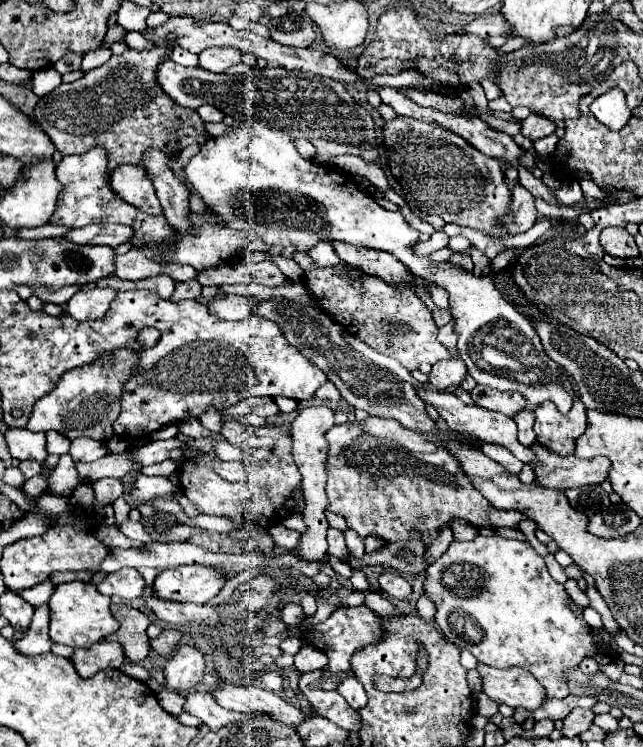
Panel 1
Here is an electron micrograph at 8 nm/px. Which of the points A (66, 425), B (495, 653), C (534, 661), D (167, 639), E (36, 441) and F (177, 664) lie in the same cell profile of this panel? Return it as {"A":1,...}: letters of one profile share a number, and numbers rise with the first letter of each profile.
{"A":1,"B":2,"C":2,"D":3,"E":4,"F":5}

